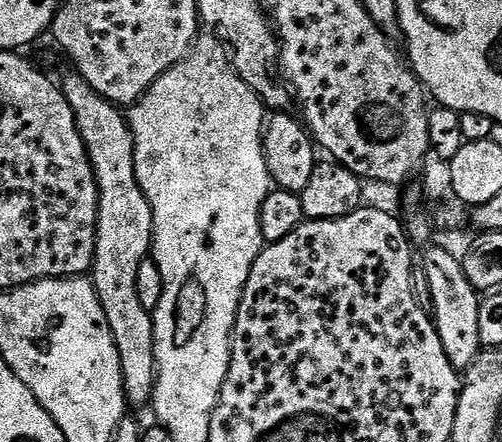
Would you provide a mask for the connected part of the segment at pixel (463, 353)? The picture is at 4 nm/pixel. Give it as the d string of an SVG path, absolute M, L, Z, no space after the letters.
M432 247L423 249L424 276L428 279L428 296L432 299L430 315L438 330L438 338L442 338L442 350L446 350L446 358L450 358L457 370L467 370L482 351L478 338L478 310L482 296L474 286L470 286L458 256L444 248Z

